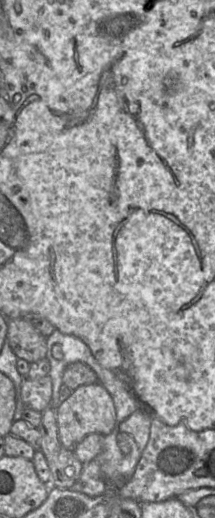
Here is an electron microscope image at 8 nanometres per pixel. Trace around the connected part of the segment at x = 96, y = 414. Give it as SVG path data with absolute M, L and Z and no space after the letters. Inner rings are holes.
M100 384L82 385L72 391L71 395L55 409L59 440L63 447L74 448L87 435L109 434L115 425L115 406L110 393Z

